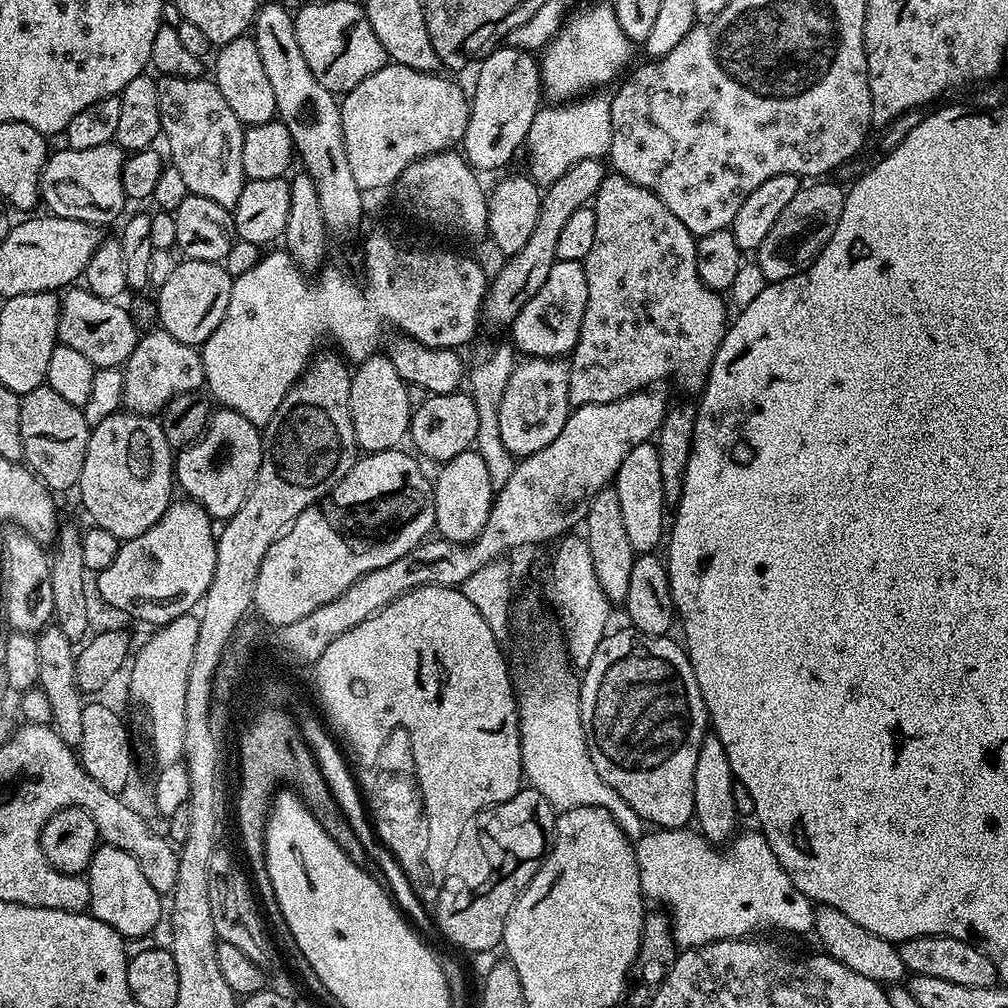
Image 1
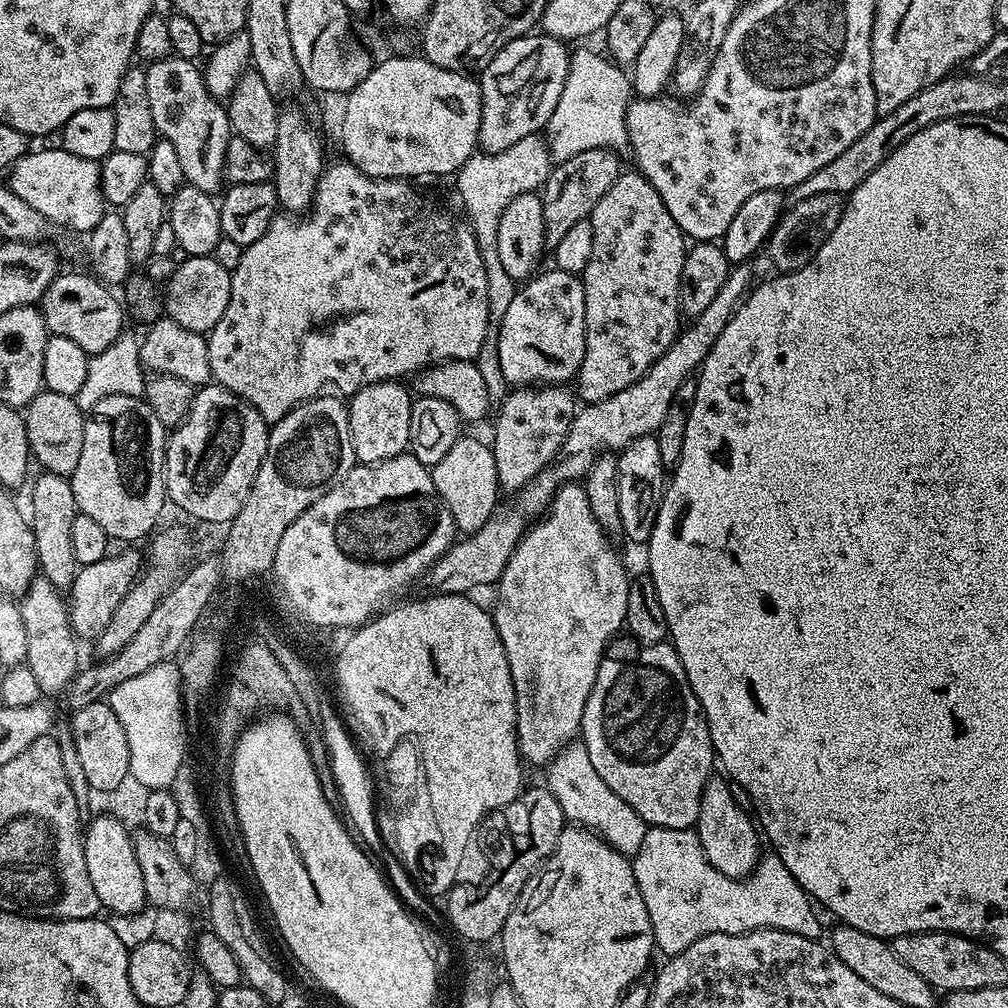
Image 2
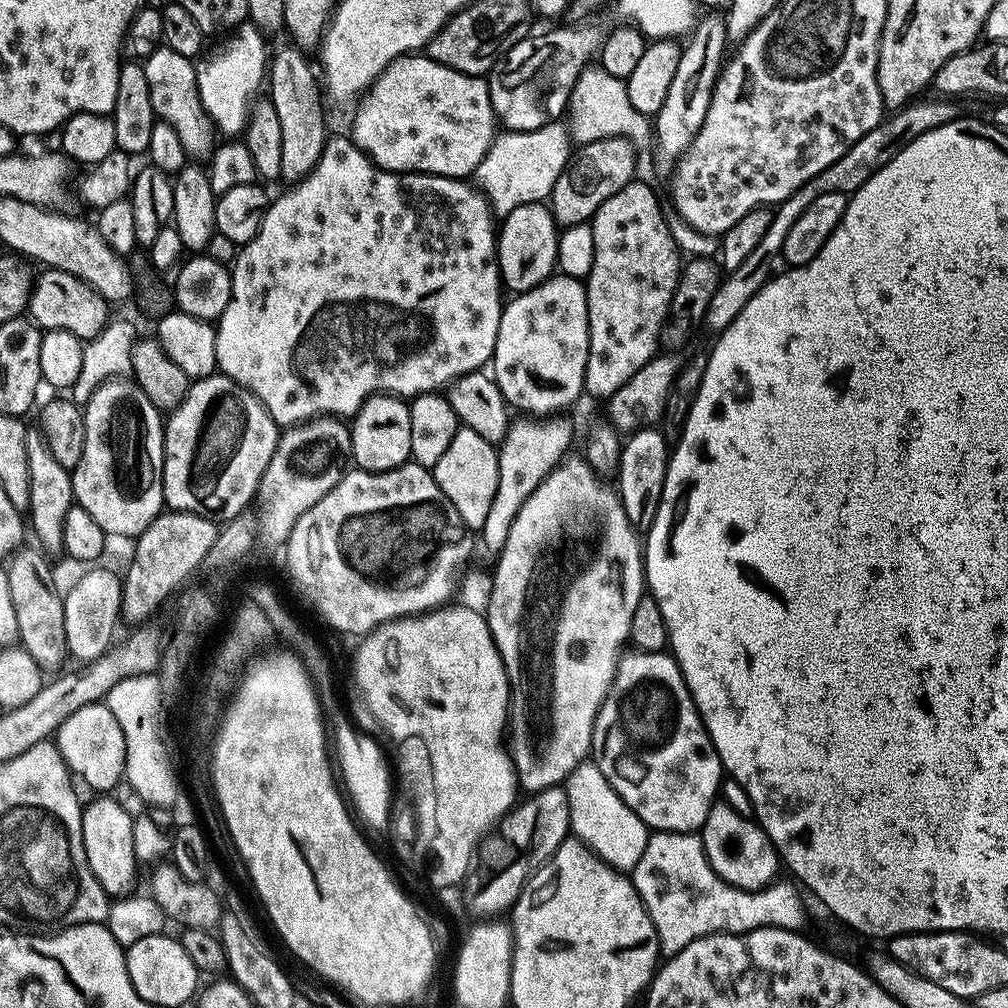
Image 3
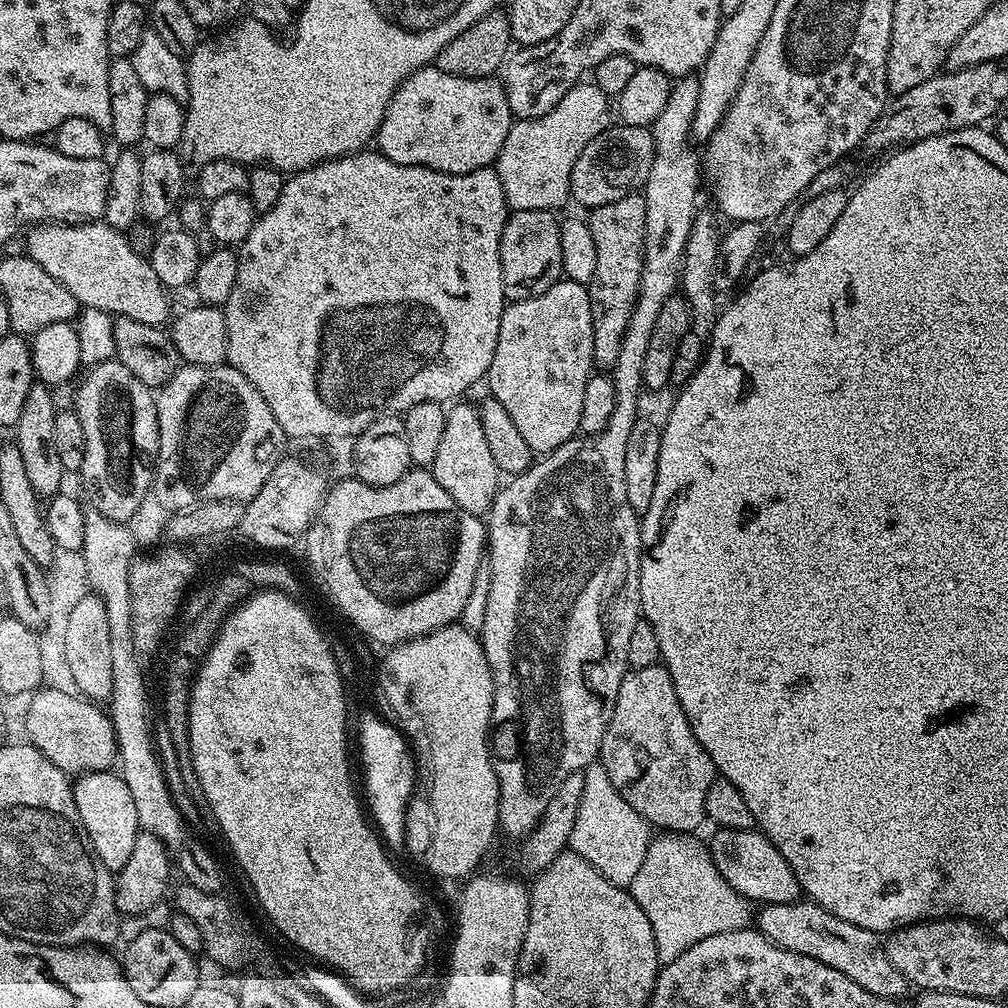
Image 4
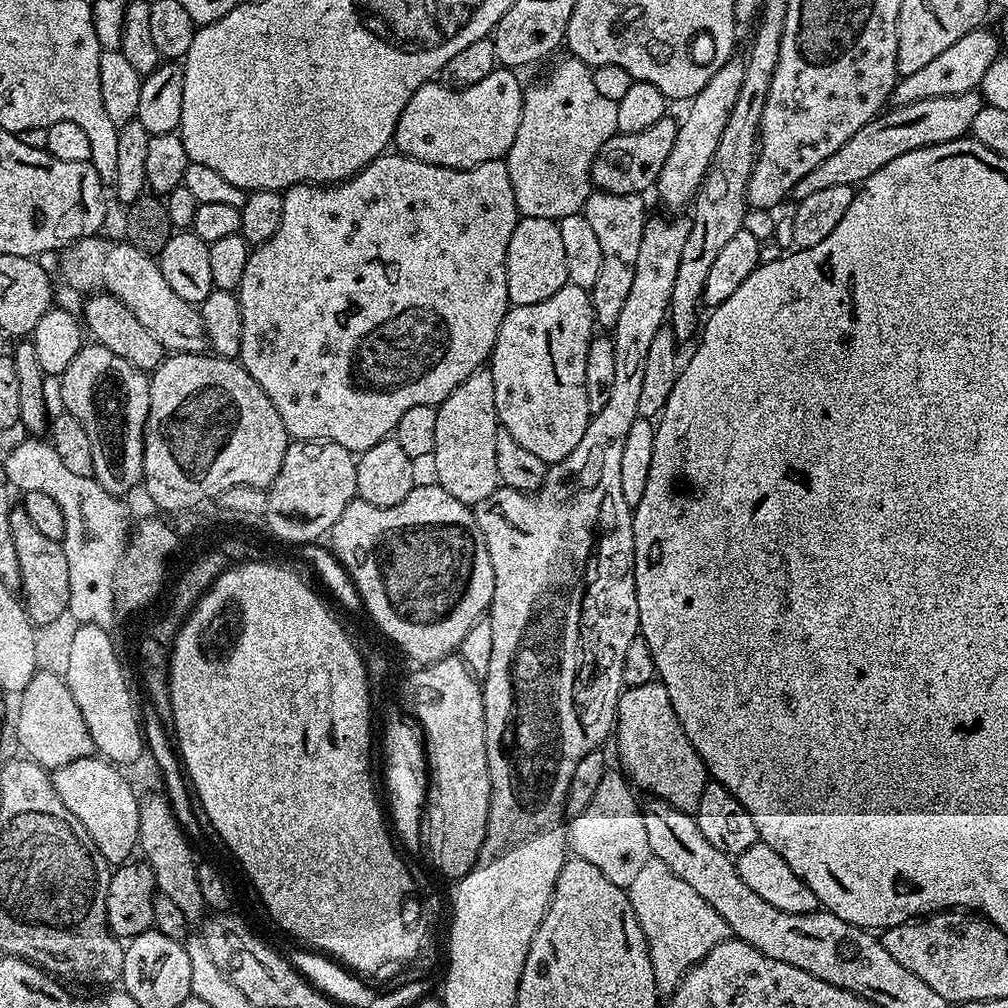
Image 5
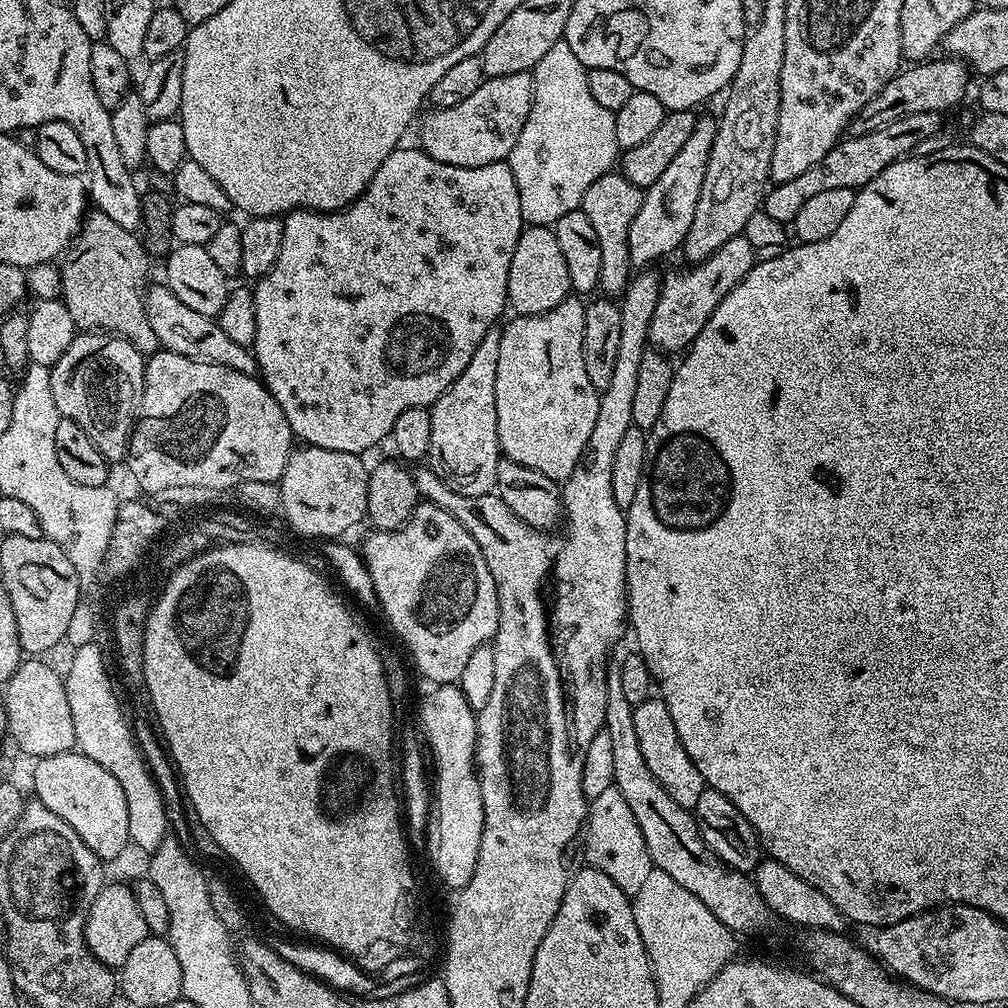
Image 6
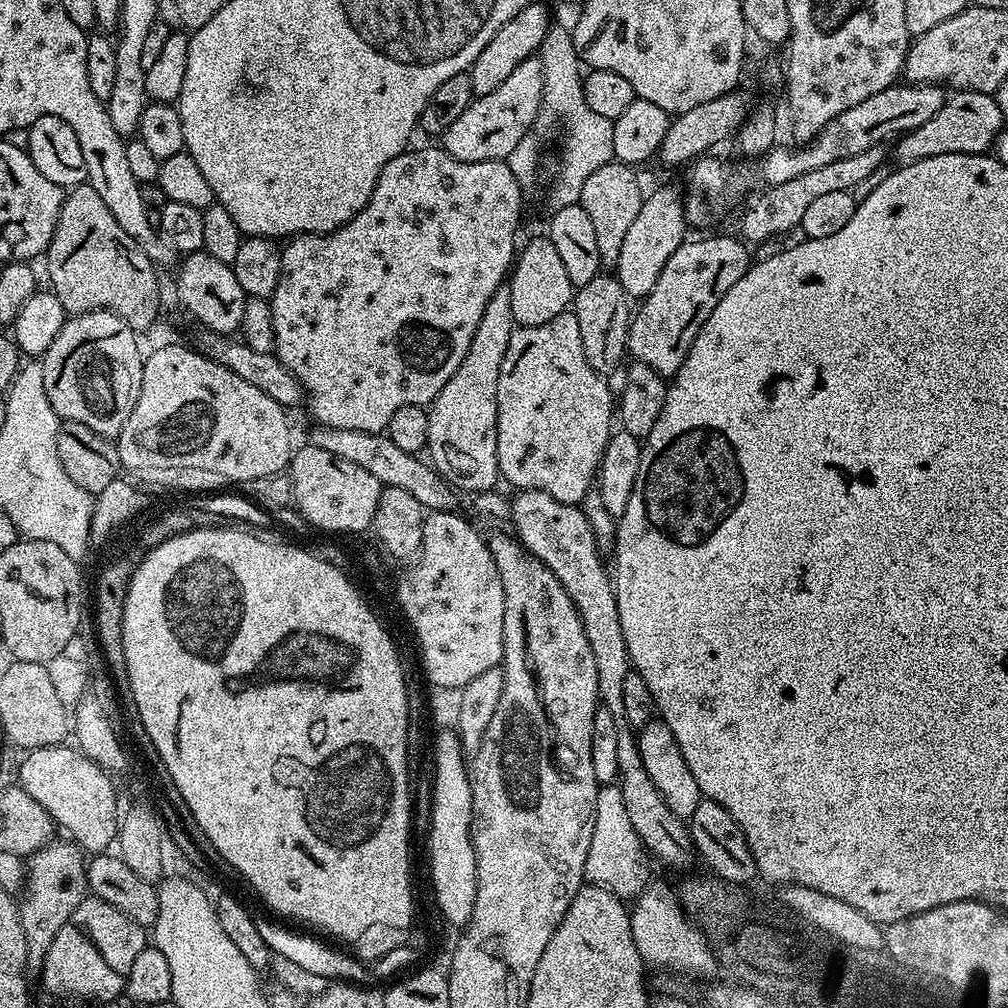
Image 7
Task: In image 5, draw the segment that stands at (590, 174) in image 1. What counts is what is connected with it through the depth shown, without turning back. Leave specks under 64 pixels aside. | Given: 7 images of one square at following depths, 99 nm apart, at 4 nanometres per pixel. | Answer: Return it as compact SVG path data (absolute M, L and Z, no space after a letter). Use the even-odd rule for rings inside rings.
M665 114L661 120L654 122L645 132L617 132L610 137L598 150L598 154L592 163L592 187L593 189L609 192L610 194L644 194L655 185L658 177L662 174L662 166L666 166L666 157L670 154L670 149L674 146L674 138L680 129L679 123L671 115Z

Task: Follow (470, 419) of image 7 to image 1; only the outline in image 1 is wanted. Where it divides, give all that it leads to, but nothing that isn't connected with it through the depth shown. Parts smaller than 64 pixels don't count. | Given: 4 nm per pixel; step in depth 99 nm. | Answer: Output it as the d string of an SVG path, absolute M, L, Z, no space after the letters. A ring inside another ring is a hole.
M475 450L466 451L454 458L445 460L439 465L439 468L440 473L434 476L432 490L434 514L436 515L435 531L443 539L455 544L468 544L478 538L480 531L486 526L486 518L490 518L490 510L494 499L494 489L490 482L490 470L486 468L486 462L482 458L482 454L478 454Z

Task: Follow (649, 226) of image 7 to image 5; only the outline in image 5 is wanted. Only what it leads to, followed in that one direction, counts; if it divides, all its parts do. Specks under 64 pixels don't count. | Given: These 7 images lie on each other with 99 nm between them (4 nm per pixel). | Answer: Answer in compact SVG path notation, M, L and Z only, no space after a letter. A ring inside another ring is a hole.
M728 60L687 105L688 113L684 120L679 121L680 129L674 138L674 146L670 149L666 166L662 166L662 174L654 185L654 192L660 195L660 200L666 207L687 209L695 201L696 191L704 183L704 176L714 158L714 150L718 150L722 130L726 130L726 122L730 122L730 110L734 110L734 102L738 102L743 77L744 60Z

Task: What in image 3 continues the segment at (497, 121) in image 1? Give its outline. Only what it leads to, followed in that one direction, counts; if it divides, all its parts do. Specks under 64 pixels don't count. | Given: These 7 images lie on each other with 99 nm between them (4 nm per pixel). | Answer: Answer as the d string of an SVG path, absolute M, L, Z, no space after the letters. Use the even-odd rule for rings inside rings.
M552 28L541 36L525 35L512 49L505 54L504 59L497 60L486 79L490 90L492 108L496 119L505 129L514 132L538 130L542 126L559 121L569 107L571 92L579 80L584 68L593 63L602 43L602 32L596 28Z

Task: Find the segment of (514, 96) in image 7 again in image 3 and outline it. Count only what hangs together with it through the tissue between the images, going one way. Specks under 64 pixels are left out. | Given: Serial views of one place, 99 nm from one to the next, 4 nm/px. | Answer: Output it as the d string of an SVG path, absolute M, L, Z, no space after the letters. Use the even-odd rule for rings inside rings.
M405 54L390 62L390 66L386 66L372 87L367 89L364 98L356 108L350 136L371 158L373 164L388 172L471 177L490 150L492 139L498 135L498 121L492 108L487 79L450 70L426 54Z

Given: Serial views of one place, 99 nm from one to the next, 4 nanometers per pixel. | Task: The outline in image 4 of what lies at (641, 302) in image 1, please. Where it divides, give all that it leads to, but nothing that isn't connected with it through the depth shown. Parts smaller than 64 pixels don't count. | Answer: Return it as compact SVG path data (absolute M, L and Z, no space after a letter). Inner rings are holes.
M640 194L618 198L618 202L606 202L606 206L591 209L587 222L590 234L594 234L594 246L598 253L594 278L587 285L594 334L592 358L599 367L600 364L604 367L601 369L608 370L618 358L624 327L628 325L628 315L632 313L636 292L640 289L640 271L644 266L641 245L646 230L646 202Z

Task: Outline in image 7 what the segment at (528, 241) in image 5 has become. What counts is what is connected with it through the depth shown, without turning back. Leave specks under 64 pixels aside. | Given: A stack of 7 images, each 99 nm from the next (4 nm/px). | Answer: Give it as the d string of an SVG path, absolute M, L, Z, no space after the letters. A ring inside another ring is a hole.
M547 238L532 240L525 248L523 245L519 249L507 286L510 290L510 310L514 310L514 322L521 328L542 326L542 322L558 318L558 314L569 311L574 295L566 266L560 261L558 250L554 250L554 242Z

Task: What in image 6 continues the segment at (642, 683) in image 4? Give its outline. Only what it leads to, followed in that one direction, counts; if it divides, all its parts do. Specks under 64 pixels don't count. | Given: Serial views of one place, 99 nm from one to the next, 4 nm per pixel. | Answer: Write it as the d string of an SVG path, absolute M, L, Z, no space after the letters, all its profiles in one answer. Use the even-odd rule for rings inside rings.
M653 698L633 707L634 730L638 734L638 746L642 746L642 758L646 766L650 766L650 774L658 778L662 790L678 802L678 806L695 809L698 797L702 795L705 782L702 774L698 774L698 766L690 762L690 754L686 754L686 746L678 738L678 730L674 730L674 718L670 718L670 710L664 701Z

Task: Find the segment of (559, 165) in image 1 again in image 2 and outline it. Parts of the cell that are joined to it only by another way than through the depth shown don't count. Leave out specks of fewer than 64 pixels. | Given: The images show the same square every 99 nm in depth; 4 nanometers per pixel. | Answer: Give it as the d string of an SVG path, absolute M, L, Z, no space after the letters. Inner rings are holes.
M584 46L575 47L569 55L566 84L544 131L549 152L557 163L585 150L622 148L628 140L625 114L634 90L631 77L605 55L580 47Z

